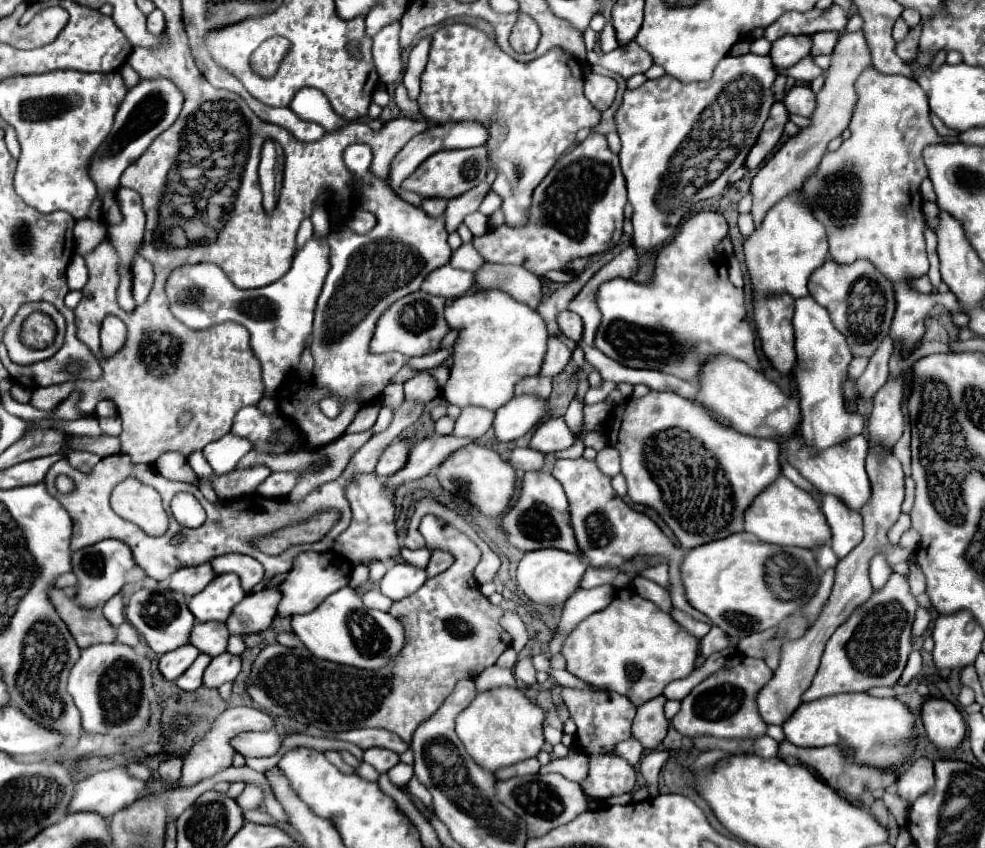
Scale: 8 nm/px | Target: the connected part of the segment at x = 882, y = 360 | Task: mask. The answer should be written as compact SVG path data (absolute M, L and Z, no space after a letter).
M885 335L877 347L877 351L871 355L871 361L865 369L865 373L859 377L859 393L861 393L861 399L865 397L873 397L873 393L885 385L885 379L889 377L889 371L887 371L887 361L889 361L889 355L893 351L893 341L889 335Z

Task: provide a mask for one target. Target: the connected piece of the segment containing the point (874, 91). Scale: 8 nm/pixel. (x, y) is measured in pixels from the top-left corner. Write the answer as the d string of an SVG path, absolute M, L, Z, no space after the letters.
M867 67L861 73L861 77L855 81L855 91L857 91L857 105L853 107L853 115L849 123L851 137L843 141L843 145L837 151L825 153L817 171L803 185L803 193L813 205L813 211L817 213L819 221L829 231L831 259L837 263L869 259L895 285L897 311L891 323L889 335L893 339L903 341L903 355L907 355L909 349L921 341L925 333L925 317L935 305L944 306L952 314L963 313L952 292L948 291L931 297L931 295L921 295L907 285L909 279L927 275L929 271L929 261L925 253L925 237L923 237L923 213L921 213L923 199L919 193L919 185L927 177L927 167L923 163L921 151L929 143L941 143L941 141L955 143L957 137L943 139L937 135L929 119L927 95L919 87L919 83L909 77L883 75L883 73L877 73L873 67Z

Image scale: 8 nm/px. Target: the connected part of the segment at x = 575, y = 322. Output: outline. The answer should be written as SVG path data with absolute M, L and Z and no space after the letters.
M563 311L563 313L559 313L557 321L559 321L559 329L563 331L563 335L567 335L573 341L581 341L581 333L583 333L581 317L577 317L571 311Z

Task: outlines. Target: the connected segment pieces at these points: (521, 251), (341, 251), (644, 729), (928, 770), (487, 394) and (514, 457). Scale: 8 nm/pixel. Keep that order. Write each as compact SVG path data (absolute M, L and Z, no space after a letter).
M591 131L589 137L567 151L547 173L547 177L537 185L533 193L533 205L529 209L529 223L525 227L507 227L501 225L499 229L475 237L473 243L477 251L489 263L503 263L503 265L521 265L527 271L535 273L537 277L545 277L549 271L565 271L567 265L581 257L593 257L603 251L609 251L619 243L623 237L623 219L627 205L627 189L625 179L619 167L619 157L609 149L605 135Z
M349 145L345 151L349 151L345 163L359 181L359 205L377 217L377 227L365 235L341 229L327 237L331 269L317 301L311 333L311 353L315 359L313 381L329 387L335 395L359 395L369 401L383 393L385 385L405 363L405 357L395 351L381 355L369 353L369 341L381 313L385 313L393 301L419 291L425 275L447 265L451 247L447 243L443 217L425 215L423 209L409 205L397 197L389 185L371 175L371 149L367 145Z
M659 695L647 703L643 703L641 707L637 707L637 715L633 721L633 729L631 735L643 745L645 751L653 751L657 749L669 729L669 723L663 715L663 705L665 705L665 697Z
M927 757L915 759L905 771L905 775L897 781L899 795L909 803L921 797L921 793L933 789L933 785L935 785L935 771L933 771L933 763Z
M471 291L471 295L457 297L445 309L445 319L451 329L459 329L455 355L429 371L437 377L449 403L461 409L477 405L495 411L513 397L515 383L521 377L541 371L547 353L545 321L536 310L515 301L505 291Z
M513 449L507 455L507 461L511 463L511 467L521 469L521 471L539 471L543 467L543 459L545 455L535 451L535 449Z

